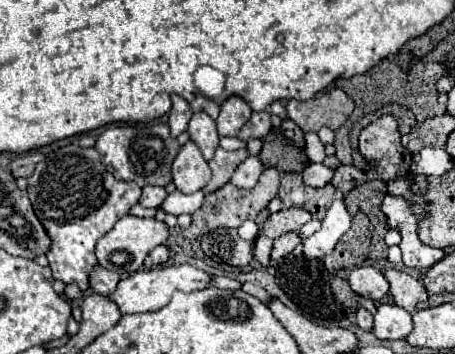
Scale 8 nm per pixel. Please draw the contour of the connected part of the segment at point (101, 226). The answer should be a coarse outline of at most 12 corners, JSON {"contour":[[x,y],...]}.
{"contour":[[66,145],[28,193],[54,279],[88,287],[96,241],[140,199],[96,149]]}

